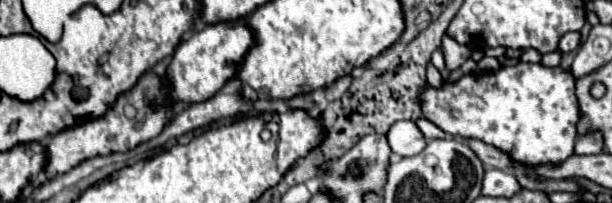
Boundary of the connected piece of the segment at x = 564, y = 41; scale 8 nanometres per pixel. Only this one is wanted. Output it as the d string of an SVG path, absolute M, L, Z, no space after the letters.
M571 31L571 33L565 33L559 41L559 51L561 53L567 53L567 51L573 51L579 47L579 41L581 41L581 35L577 31Z

